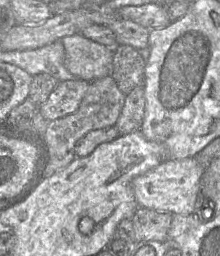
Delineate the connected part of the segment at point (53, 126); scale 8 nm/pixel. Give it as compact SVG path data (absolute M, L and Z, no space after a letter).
M109 75L90 82L84 98L74 113L49 121L42 140L42 146L46 152L46 168L42 182L46 177L67 167L75 159L75 145L87 133L116 124L124 105L125 96Z

